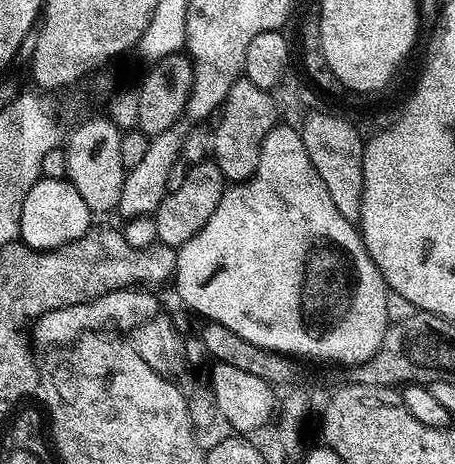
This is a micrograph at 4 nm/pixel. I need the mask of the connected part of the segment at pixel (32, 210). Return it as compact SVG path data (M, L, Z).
M41 177L32 186L30 193L26 193L26 201L22 205L20 239L28 247L49 251L85 235L93 226L92 219L94 219L94 212L88 208L86 201L82 201L78 189L74 189L74 185L69 183L67 178Z

